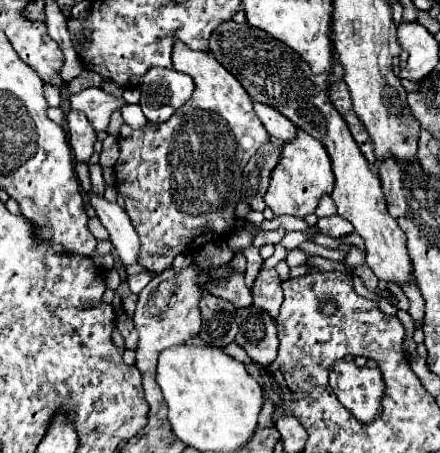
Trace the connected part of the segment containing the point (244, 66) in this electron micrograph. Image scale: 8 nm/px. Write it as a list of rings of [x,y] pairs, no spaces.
[[[234,20],[222,24],[212,32],[210,52],[230,74],[240,80],[240,84],[246,88],[254,102],[264,102],[276,108],[298,128],[306,130],[310,136],[326,146],[336,176],[330,196],[338,206],[338,214],[350,220],[354,230],[362,236],[366,246],[366,264],[379,280],[398,286],[402,286],[404,282],[412,282],[414,274],[410,256],[406,252],[406,236],[386,210],[380,178],[374,176],[368,160],[356,146],[356,140],[352,138],[346,122],[336,110],[332,110],[332,104],[328,100],[328,84],[332,78],[328,74],[312,74],[308,64],[294,50],[290,50],[264,30],[258,30],[250,24],[236,24]]]

